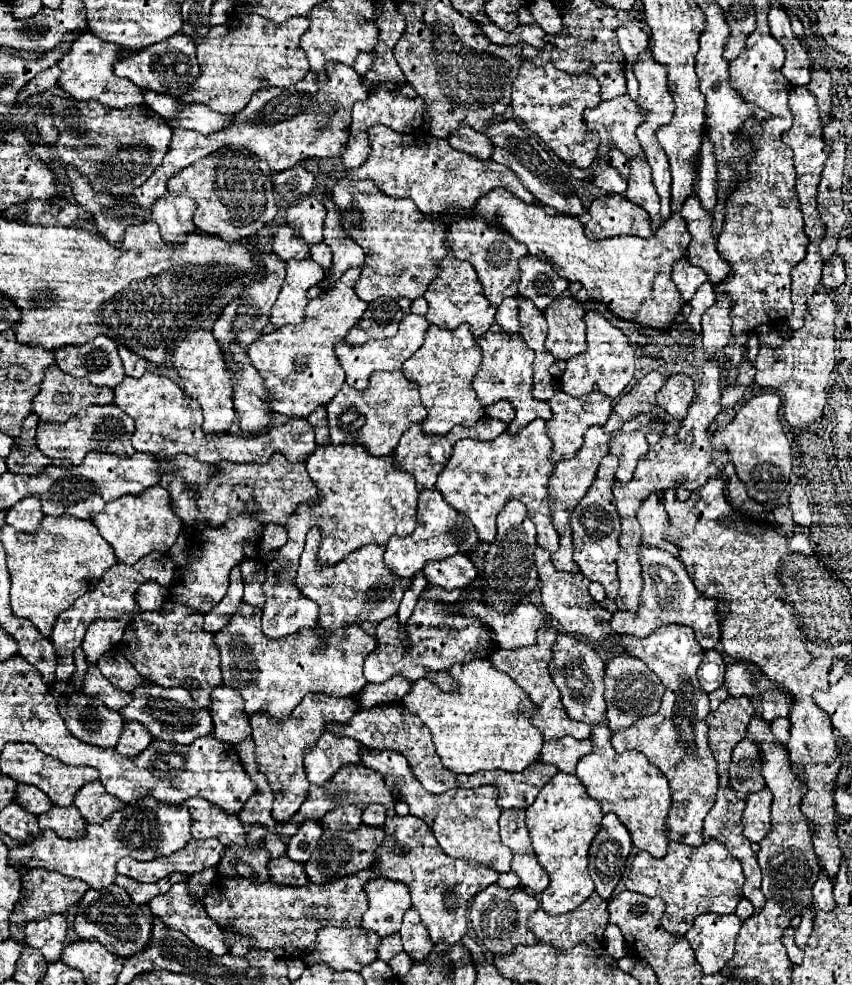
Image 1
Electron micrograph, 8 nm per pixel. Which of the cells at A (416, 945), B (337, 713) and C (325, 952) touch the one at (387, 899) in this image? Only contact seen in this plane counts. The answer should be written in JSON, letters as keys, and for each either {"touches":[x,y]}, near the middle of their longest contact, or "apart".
{"A":{"touches":[402,918]},"B":"apart","C":{"touches":[371,931]}}

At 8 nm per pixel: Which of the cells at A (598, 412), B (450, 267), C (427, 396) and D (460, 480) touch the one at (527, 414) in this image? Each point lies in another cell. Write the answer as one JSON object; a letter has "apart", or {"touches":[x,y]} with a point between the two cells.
{"A":{"touches":[550,411]},"B":{"touches":[486,331]},"C":{"touches":[475,373]},"D":{"touches":[526,425]}}

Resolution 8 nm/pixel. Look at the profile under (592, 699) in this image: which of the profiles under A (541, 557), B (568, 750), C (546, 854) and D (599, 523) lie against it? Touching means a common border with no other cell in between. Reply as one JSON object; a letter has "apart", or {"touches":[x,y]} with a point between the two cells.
{"A":{"touches":[575,635]},"B":"apart","C":"apart","D":"apart"}

